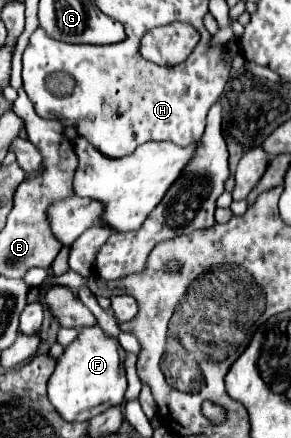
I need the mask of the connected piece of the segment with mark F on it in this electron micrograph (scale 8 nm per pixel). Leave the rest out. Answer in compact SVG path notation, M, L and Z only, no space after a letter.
M98 324L84 326L78 338L66 346L48 380L48 398L64 420L84 422L124 400L126 378L122 378L118 348L118 338L108 336Z

